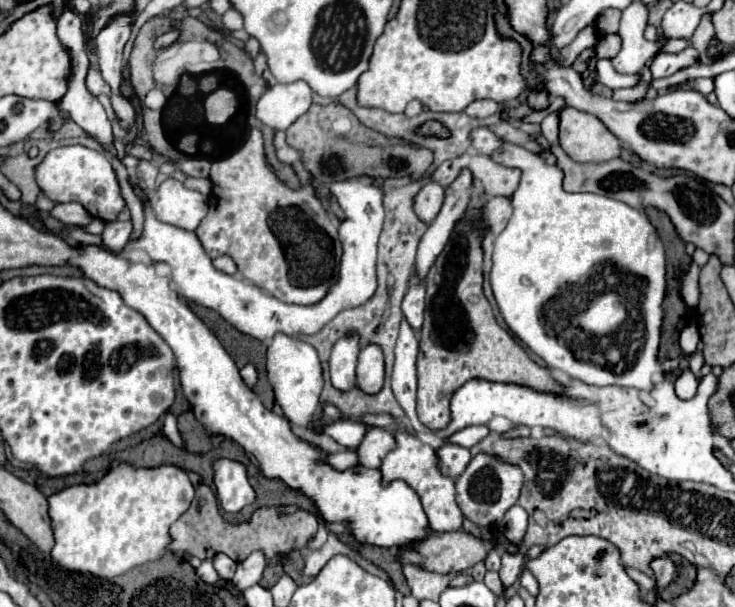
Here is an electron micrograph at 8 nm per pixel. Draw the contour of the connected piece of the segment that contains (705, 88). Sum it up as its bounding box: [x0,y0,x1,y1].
[680,79,712,95]

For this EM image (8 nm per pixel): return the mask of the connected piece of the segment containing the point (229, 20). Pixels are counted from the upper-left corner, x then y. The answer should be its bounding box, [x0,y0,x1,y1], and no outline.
[222,9,242,31]

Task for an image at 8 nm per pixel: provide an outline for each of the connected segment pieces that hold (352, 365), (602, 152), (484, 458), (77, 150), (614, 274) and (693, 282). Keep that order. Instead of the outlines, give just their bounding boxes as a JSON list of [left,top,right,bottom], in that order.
[[330,333,360,391],[560,107,622,163],[456,453,524,525],[36,145,124,221],[490,141,678,391],[682,263,700,307]]

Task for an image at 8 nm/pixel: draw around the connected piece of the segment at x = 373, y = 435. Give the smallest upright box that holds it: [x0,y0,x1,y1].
[358,427,394,469]

